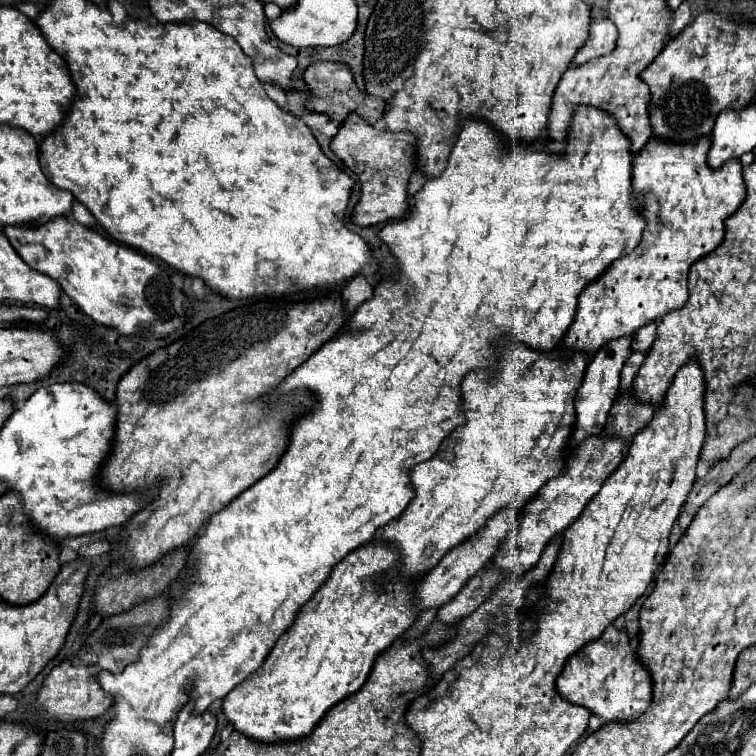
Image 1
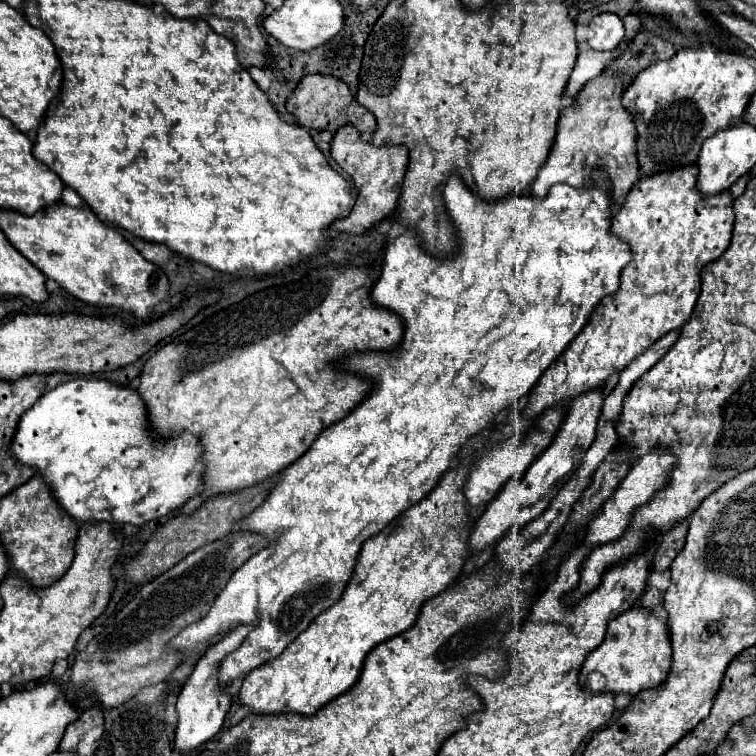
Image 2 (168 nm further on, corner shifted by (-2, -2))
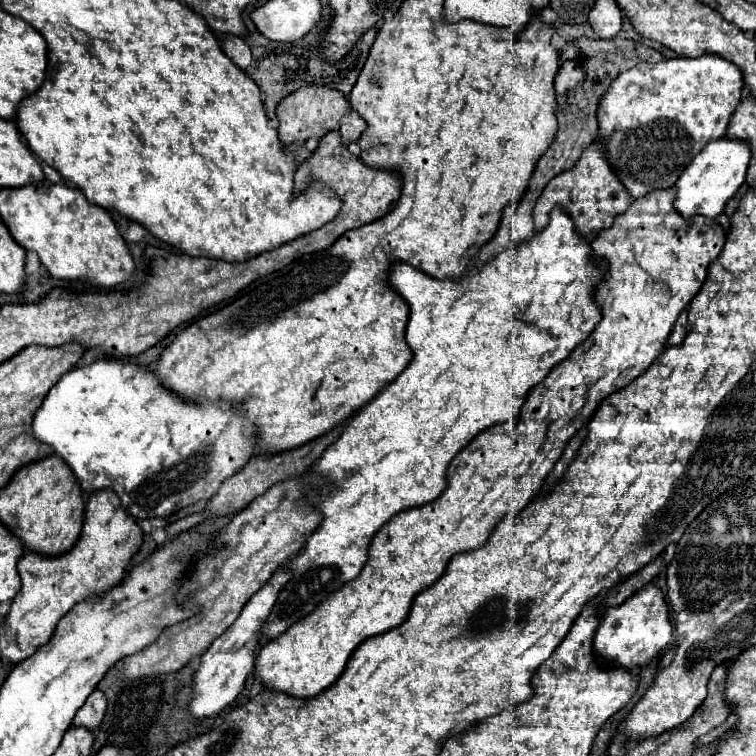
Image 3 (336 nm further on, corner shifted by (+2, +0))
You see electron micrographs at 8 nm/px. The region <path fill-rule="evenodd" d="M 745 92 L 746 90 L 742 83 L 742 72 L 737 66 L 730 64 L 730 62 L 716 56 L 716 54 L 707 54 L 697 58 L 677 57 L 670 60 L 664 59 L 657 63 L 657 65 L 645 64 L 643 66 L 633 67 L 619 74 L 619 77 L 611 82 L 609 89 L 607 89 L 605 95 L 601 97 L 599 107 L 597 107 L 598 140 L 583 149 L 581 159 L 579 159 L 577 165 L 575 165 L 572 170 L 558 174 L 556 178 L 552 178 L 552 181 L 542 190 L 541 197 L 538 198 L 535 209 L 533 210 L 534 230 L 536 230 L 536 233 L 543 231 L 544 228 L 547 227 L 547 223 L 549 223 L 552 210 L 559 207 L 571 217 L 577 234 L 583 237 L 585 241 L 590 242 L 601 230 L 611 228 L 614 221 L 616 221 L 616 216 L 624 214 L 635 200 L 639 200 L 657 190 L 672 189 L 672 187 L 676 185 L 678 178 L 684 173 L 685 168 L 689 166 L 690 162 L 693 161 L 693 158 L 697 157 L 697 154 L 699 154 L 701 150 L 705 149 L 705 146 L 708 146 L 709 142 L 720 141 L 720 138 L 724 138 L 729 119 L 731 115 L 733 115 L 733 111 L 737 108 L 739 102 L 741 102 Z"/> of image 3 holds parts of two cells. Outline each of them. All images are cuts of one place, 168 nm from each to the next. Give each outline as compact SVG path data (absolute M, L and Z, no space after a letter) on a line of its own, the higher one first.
M716 54L664 59L657 65L645 64L619 74L597 107L598 140L604 145L611 170L630 198L639 200L657 190L672 189L685 168L709 142L724 138L729 119L745 92L742 72Z
M596 140L583 149L581 159L572 170L558 174L542 190L533 210L534 230L536 233L543 231L549 223L552 210L559 207L571 217L577 234L590 242L601 230L611 228L616 216L624 214L634 201L611 170L604 145Z

